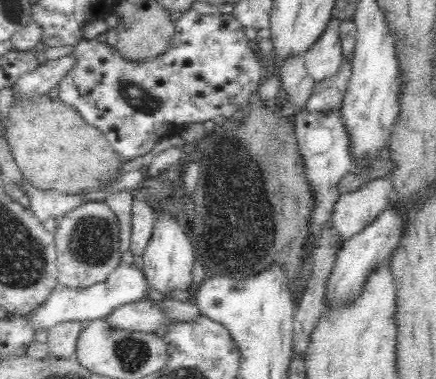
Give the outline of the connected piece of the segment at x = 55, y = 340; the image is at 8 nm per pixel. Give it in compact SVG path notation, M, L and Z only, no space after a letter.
M69 321L56 324L46 330L49 354L58 358L74 358L77 351L77 340L84 327L83 322Z

